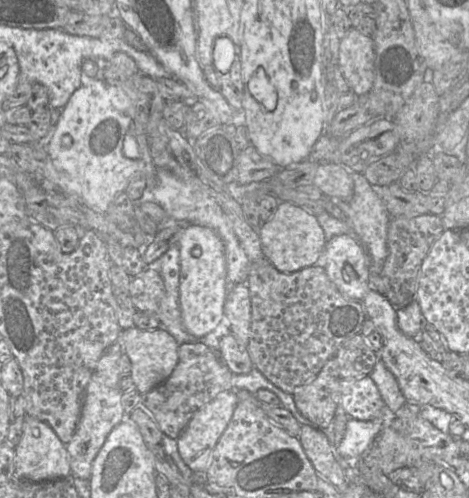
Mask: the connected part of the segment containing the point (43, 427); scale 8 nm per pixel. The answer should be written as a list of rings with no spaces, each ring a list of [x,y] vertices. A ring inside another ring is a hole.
[[[25,415],[23,436],[14,448],[15,477],[32,482],[46,482],[71,475],[69,455],[54,430],[46,423],[34,417]]]

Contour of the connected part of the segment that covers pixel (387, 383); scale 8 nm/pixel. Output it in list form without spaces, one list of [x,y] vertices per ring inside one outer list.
[[[381,358],[377,360],[369,376],[373,379],[380,391],[386,405],[387,413],[395,414],[407,400],[403,395],[395,376],[386,367]]]

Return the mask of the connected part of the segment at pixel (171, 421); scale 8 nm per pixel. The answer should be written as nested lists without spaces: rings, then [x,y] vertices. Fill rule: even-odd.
[[[203,342],[179,345],[178,363],[170,376],[152,390],[141,394],[141,404],[161,432],[178,439],[193,414],[214,399],[220,392],[234,390],[233,373]]]

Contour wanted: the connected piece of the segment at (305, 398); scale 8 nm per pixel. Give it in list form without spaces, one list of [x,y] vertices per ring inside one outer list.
[[[334,356],[325,363],[315,379],[292,394],[300,413],[322,431],[329,428],[340,409],[341,381]]]

